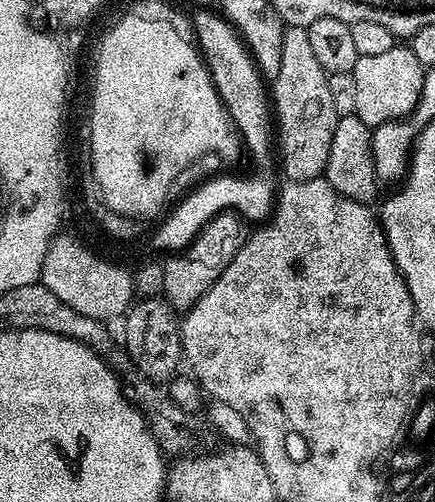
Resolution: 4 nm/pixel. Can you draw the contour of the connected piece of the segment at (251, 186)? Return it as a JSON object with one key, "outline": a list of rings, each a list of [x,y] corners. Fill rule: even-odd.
{"outline":[[[221,175],[218,179],[209,179],[202,187],[195,188],[173,212],[170,210],[160,220],[162,223],[158,225],[157,232],[151,239],[152,246],[173,248],[180,244],[186,248],[222,211],[235,211],[246,221],[264,221],[272,216],[274,202],[275,187],[269,184],[265,175]]]}

